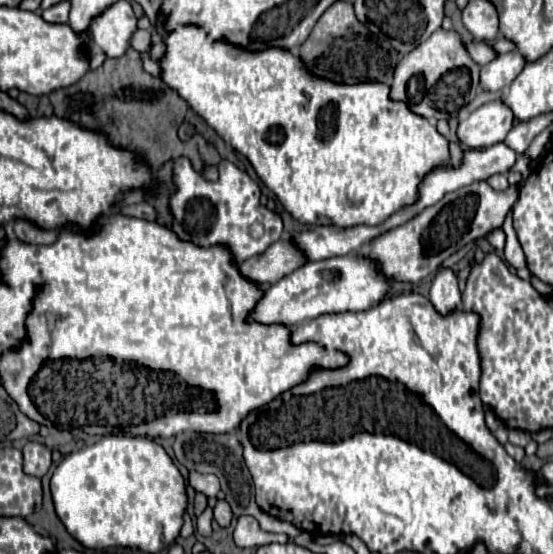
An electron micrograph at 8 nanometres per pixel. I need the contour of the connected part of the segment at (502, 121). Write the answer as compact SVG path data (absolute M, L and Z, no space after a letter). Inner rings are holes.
M502 100L488 102L474 110L458 126L458 138L468 148L486 148L502 142L514 126L514 114L506 110Z

